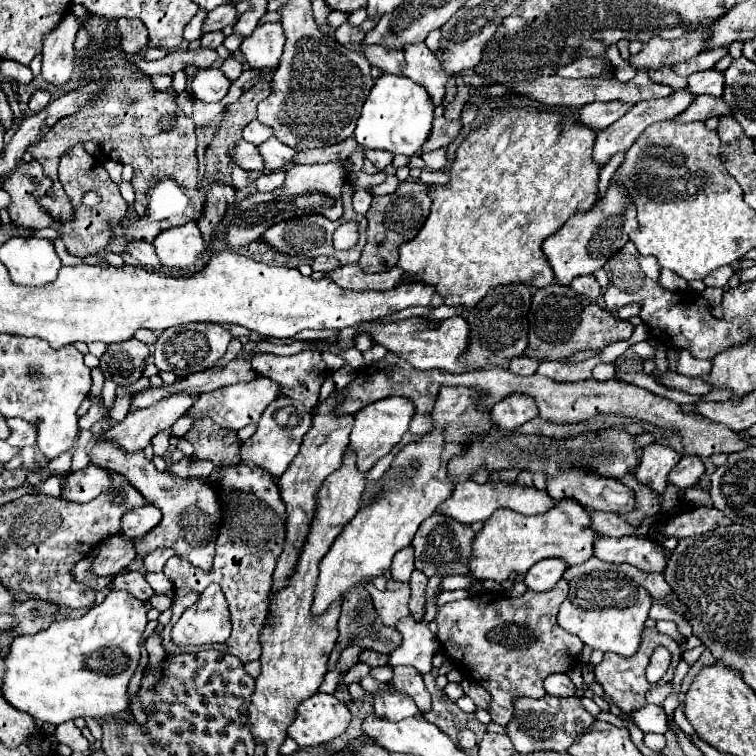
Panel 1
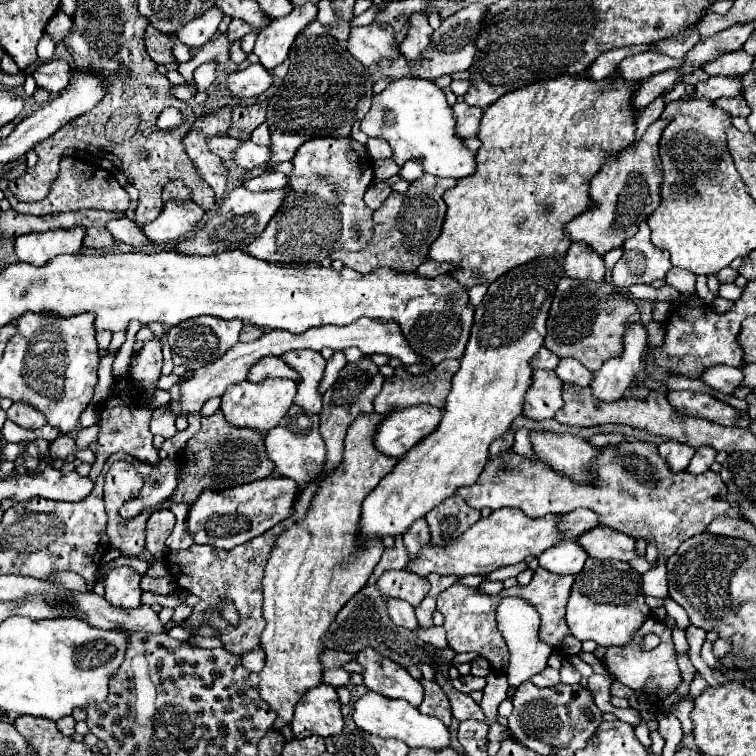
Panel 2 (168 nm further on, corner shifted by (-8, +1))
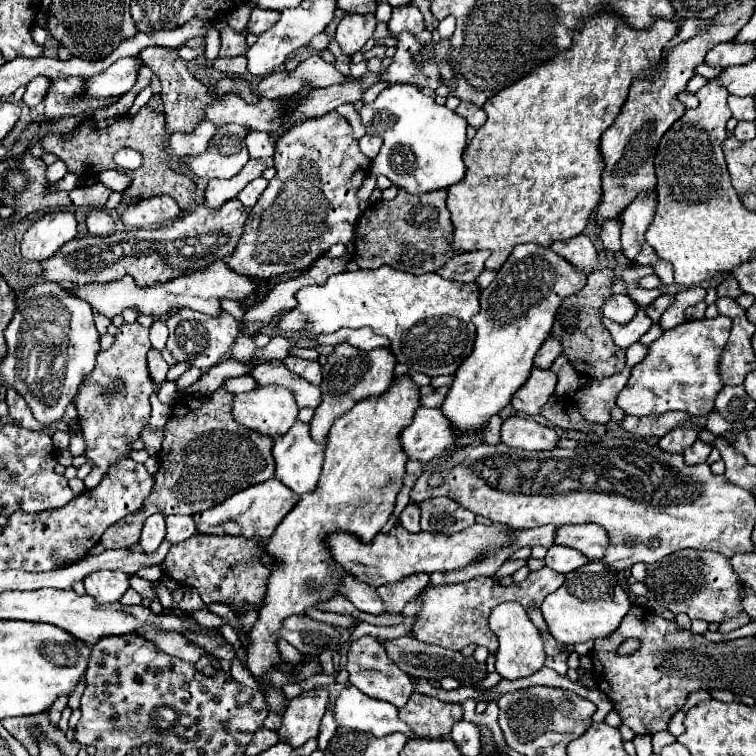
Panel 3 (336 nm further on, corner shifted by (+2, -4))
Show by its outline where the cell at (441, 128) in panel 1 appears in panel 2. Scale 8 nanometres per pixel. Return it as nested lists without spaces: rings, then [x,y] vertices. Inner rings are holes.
[[[459,100],[453,106],[453,112],[457,116],[457,132],[461,138],[469,138],[469,136],[475,136],[479,132],[479,124],[481,124],[481,118],[485,112],[483,108],[469,106],[463,100]]]

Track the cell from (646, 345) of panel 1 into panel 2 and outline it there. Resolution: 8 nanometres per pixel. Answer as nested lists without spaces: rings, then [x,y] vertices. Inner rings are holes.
[[[715,366],[715,368],[709,368],[707,372],[703,372],[701,378],[713,390],[733,396],[733,392],[739,388],[739,384],[743,380],[743,372],[739,368],[731,368],[731,366]]]

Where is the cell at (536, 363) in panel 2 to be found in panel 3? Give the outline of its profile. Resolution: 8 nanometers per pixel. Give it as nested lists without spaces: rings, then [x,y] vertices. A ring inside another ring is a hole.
[[[547,339],[537,351],[533,365],[537,369],[551,369],[551,363],[557,359],[557,355],[561,355],[561,343],[557,339]]]

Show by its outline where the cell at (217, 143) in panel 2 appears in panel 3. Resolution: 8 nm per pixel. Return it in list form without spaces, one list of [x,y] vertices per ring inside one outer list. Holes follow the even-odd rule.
[[[203,121],[197,125],[197,129],[189,135],[173,133],[169,141],[169,153],[171,155],[203,155],[209,149],[209,141],[215,135],[215,125],[209,121]]]

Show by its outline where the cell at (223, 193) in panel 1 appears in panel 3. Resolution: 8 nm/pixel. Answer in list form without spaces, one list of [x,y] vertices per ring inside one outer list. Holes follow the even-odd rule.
[[[147,47],[139,53],[139,57],[143,59],[147,67],[151,67],[151,71],[161,81],[161,99],[165,105],[165,125],[167,125],[169,135],[173,135],[175,131],[191,133],[205,119],[205,109],[209,101],[213,101],[213,97],[209,97],[207,93],[207,87],[187,71],[187,61],[179,59],[177,49]]]

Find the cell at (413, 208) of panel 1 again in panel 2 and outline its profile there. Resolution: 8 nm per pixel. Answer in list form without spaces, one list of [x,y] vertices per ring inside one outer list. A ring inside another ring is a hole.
[[[423,174],[421,178],[413,180],[409,184],[409,190],[405,194],[391,192],[389,198],[383,202],[381,208],[373,212],[373,238],[367,248],[359,252],[338,250],[330,255],[332,260],[340,260],[361,273],[369,273],[375,268],[393,268],[399,272],[413,272],[417,264],[423,264],[427,260],[427,252],[431,244],[439,238],[447,206],[443,202],[443,192],[453,188],[455,180],[451,178],[437,178],[431,174]]]

